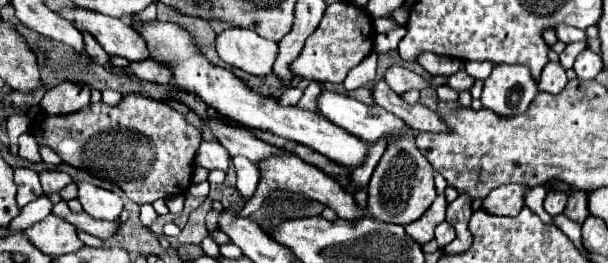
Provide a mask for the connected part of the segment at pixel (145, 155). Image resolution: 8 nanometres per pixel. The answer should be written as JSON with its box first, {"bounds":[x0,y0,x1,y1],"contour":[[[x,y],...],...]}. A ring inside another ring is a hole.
{"bounds":[34,94,202,204],"contour":[[[140,94],[124,96],[122,106],[100,102],[70,116],[40,114],[34,128],[44,132],[44,144],[64,162],[120,186],[136,204],[152,204],[158,198],[182,194],[190,186],[194,154],[202,142],[200,130],[190,126],[182,114]]]}

